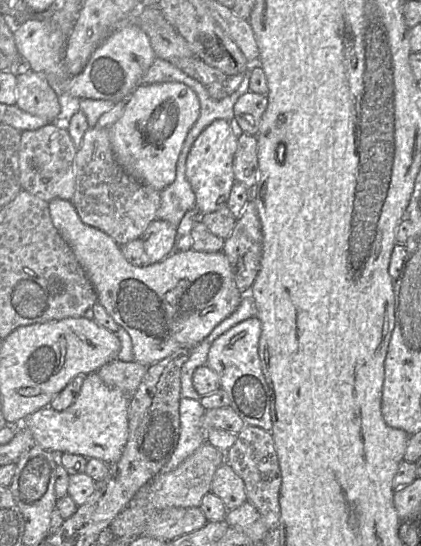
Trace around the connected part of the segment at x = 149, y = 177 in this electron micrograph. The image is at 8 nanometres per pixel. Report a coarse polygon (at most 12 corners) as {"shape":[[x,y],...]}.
{"shape":[[181,82],[139,84],[110,127],[118,164],[162,191],[200,115]]}

